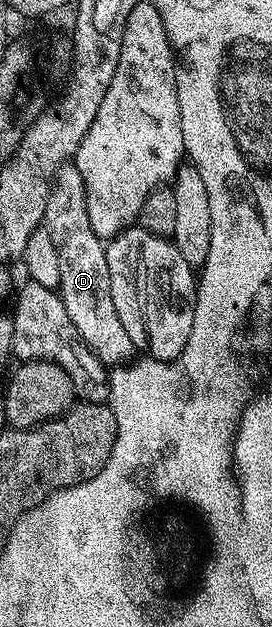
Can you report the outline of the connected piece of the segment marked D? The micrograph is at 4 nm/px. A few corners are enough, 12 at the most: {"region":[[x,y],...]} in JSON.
{"region":[[74,163],[55,172],[41,226],[57,291],[104,365],[130,361],[105,240]]}

